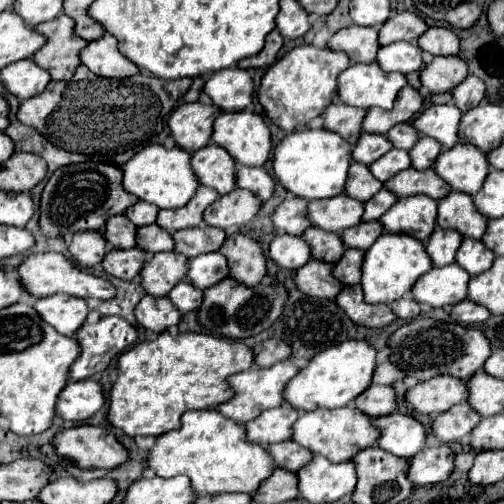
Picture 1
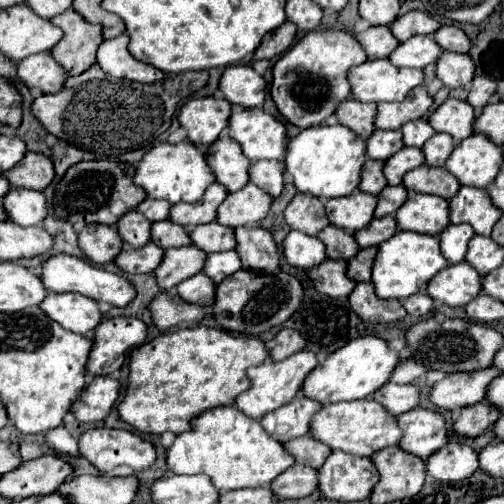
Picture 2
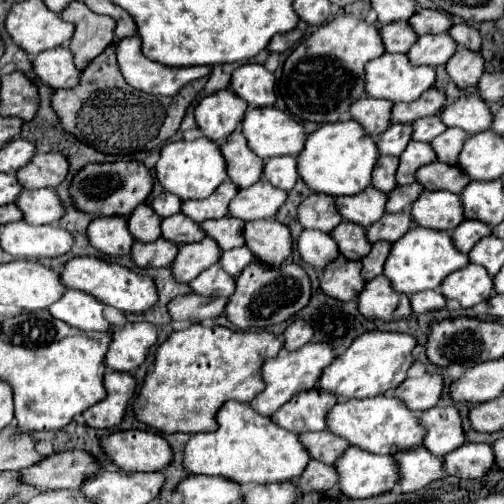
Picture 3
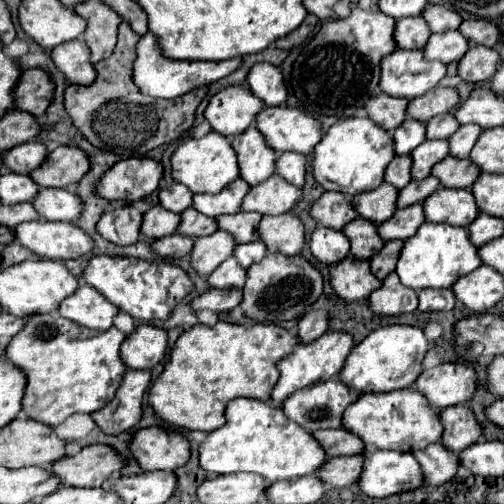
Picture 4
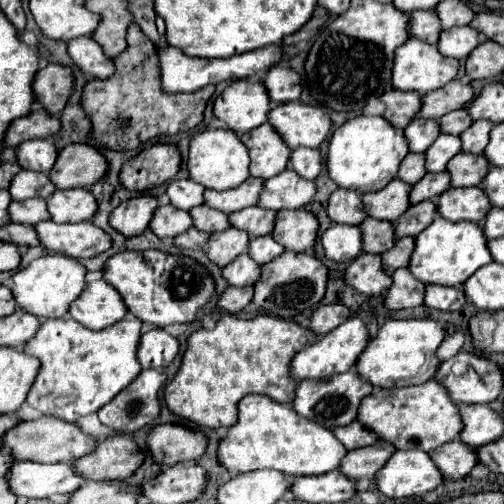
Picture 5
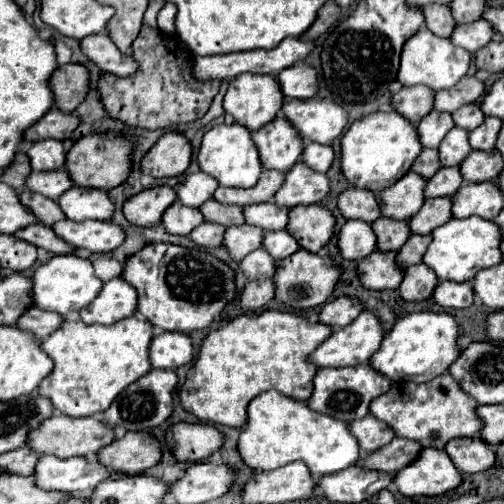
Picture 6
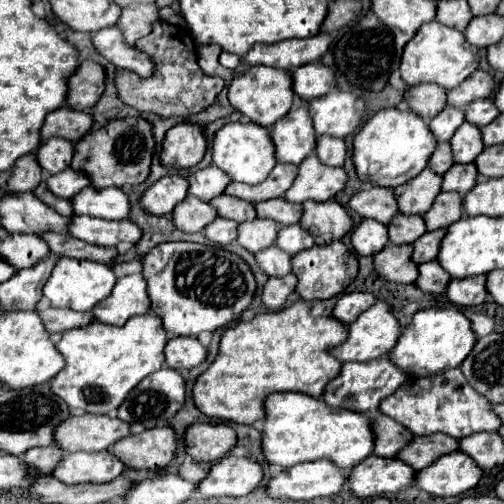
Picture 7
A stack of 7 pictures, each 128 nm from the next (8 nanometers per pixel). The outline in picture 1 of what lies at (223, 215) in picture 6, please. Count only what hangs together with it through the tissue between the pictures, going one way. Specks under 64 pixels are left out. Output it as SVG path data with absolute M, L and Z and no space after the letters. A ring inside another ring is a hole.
M150 224L150 226L138 228L136 242L148 254L156 254L156 252L164 252L164 250L172 250L174 248L172 236L164 228L160 228L158 224Z

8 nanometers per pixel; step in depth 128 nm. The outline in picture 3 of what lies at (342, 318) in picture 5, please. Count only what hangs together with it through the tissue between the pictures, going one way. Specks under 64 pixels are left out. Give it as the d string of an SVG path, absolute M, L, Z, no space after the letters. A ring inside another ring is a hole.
M294 320L286 332L284 332L284 348L286 350L298 350L304 344L308 344L312 340L312 324L308 324L306 320Z

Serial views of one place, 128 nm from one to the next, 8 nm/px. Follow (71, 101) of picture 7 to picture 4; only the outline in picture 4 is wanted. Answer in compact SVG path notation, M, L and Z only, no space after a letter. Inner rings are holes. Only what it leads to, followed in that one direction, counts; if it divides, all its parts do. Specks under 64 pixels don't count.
M40 68L24 70L22 76L24 78L20 80L20 84L18 84L16 92L14 92L16 108L32 112L34 116L40 118L40 116L44 116L44 112L52 104L56 84L52 82L50 74L40 70Z

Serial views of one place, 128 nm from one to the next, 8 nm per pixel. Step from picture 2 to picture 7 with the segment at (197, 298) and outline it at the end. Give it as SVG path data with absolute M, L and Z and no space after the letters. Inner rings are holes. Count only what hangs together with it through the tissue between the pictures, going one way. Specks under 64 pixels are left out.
M276 246L260 250L256 254L256 260L268 276L286 276L292 272L292 256Z

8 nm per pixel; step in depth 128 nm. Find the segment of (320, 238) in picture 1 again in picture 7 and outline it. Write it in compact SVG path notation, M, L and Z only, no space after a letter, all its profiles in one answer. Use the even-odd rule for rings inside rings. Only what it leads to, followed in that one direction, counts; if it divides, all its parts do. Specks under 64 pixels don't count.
M396 214L388 224L388 232L392 244L408 244L426 232L426 224L420 214Z

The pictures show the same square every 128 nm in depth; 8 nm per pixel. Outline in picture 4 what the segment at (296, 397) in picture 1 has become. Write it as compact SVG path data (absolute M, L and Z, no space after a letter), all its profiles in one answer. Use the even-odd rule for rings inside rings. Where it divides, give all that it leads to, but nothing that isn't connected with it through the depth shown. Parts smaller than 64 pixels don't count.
M392 324L378 328L352 348L340 372L340 380L358 392L392 392L398 388L410 388L422 372L422 360L428 348L430 340L418 326Z

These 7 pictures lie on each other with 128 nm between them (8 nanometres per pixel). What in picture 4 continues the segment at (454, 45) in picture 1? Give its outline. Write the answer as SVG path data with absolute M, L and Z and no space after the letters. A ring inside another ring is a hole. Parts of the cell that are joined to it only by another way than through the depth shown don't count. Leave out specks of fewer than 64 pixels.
M472 18L472 20L464 20L460 24L460 32L472 40L474 44L484 44L484 46L494 46L500 38L500 28L492 22L492 20L484 20L484 18Z

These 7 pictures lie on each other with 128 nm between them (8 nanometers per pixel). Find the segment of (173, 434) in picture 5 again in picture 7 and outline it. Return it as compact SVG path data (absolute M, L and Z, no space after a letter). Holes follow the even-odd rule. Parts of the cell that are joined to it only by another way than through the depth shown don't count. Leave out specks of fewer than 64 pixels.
M192 424L186 430L186 454L194 462L218 462L236 444L236 432L232 426L220 424Z

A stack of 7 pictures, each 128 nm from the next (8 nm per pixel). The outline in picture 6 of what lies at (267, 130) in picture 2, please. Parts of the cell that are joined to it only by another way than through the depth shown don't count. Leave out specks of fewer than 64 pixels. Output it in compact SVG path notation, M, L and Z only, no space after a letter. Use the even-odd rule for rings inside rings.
M328 98L286 100L282 112L304 140L320 144L332 144L348 126L348 110Z

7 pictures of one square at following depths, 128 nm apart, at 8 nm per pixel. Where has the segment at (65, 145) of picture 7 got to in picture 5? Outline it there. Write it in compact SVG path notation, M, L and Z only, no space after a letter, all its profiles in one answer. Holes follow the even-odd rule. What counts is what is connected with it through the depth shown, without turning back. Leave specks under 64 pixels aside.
M28 140L16 150L18 162L26 170L48 174L58 158L58 150L50 140Z

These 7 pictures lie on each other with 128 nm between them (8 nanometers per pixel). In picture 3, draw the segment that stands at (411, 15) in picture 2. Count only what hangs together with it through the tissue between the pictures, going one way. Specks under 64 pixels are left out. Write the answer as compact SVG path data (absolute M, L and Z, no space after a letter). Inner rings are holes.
M418 10L408 22L412 24L418 36L448 32L448 28L452 28L454 24L452 18L440 10Z

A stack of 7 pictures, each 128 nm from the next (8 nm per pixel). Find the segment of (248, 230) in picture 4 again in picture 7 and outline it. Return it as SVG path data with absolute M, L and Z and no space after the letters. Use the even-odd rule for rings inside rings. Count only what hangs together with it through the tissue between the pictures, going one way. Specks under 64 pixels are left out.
M274 198L274 200L256 204L256 212L258 212L258 218L272 218L284 226L290 226L300 220L302 204L292 204L284 198Z

